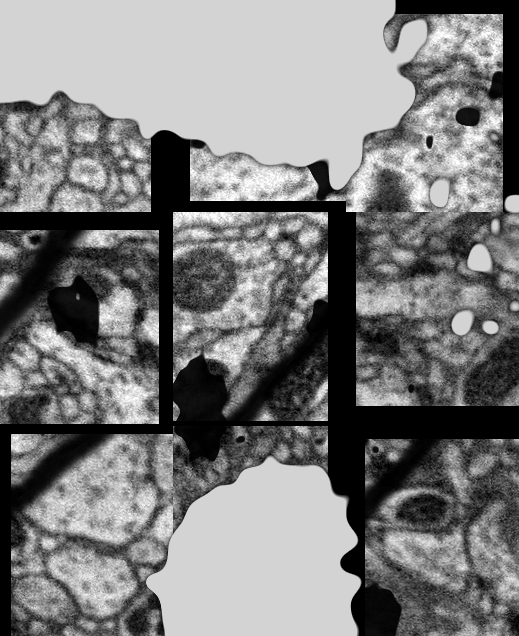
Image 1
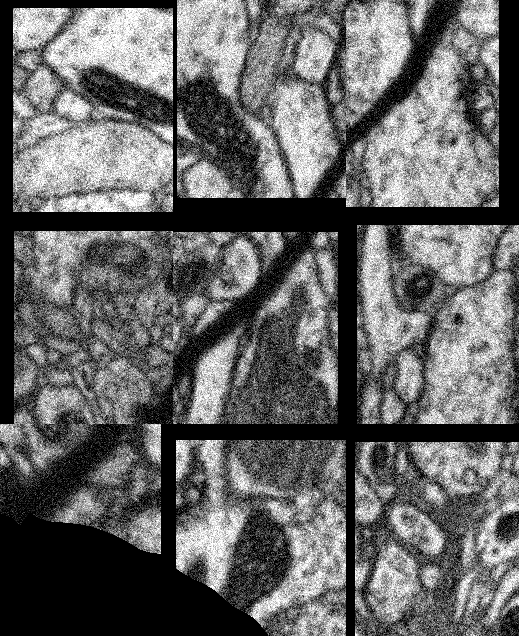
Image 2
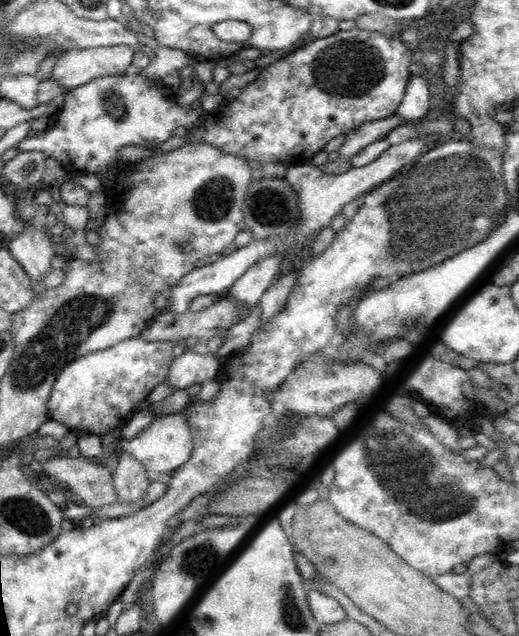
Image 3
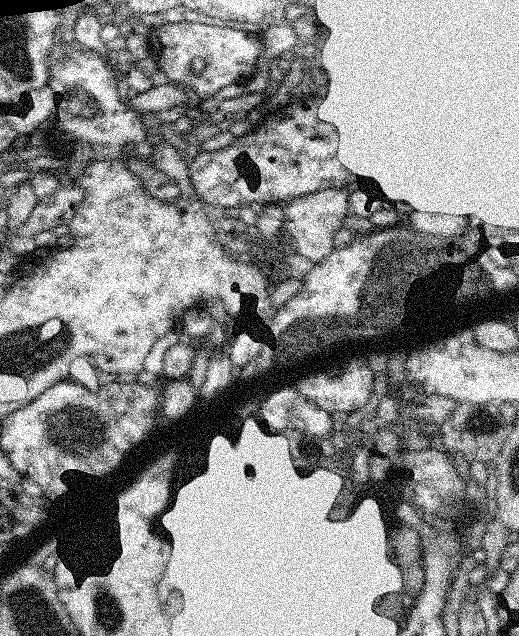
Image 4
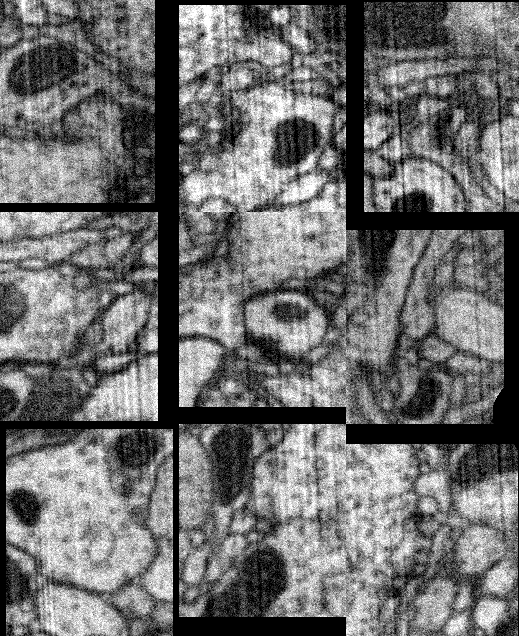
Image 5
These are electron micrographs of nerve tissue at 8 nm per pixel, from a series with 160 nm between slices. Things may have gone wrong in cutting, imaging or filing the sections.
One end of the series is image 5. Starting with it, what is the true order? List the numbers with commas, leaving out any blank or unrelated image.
5, 1, 4, 2, 3

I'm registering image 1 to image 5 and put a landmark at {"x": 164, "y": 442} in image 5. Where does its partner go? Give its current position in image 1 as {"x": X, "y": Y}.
{"x": 312, "y": 373}

